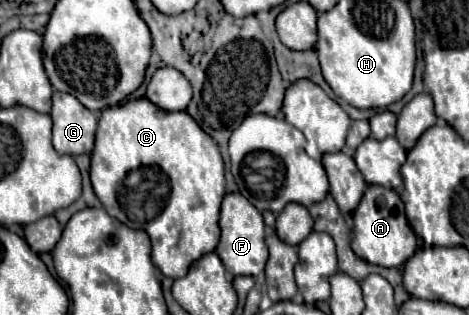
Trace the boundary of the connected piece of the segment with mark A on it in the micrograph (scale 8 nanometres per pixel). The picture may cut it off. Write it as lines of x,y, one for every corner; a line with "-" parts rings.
369,185
363,193
363,199
353,215
353,239
351,249
357,257
367,263
381,267
401,267
417,249
417,237
409,229
405,219
405,209
401,197
393,189
381,185

